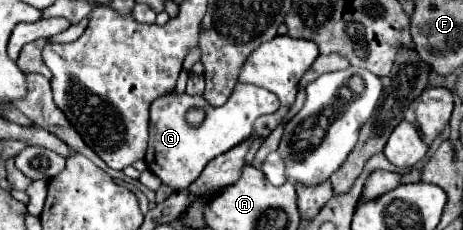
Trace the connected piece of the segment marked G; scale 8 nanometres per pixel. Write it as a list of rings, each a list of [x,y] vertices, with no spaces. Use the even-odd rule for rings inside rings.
[[[236,83],[230,99],[222,107],[210,107],[200,95],[170,95],[158,97],[150,107],[150,139],[146,151],[148,169],[160,177],[162,183],[176,189],[186,189],[192,181],[198,179],[202,169],[216,155],[226,153],[234,145],[242,143],[254,133],[254,121],[260,115],[278,109],[278,99],[266,89],[248,83]],[[192,109],[204,109],[206,117],[200,125],[190,125],[186,121],[186,113]]]

